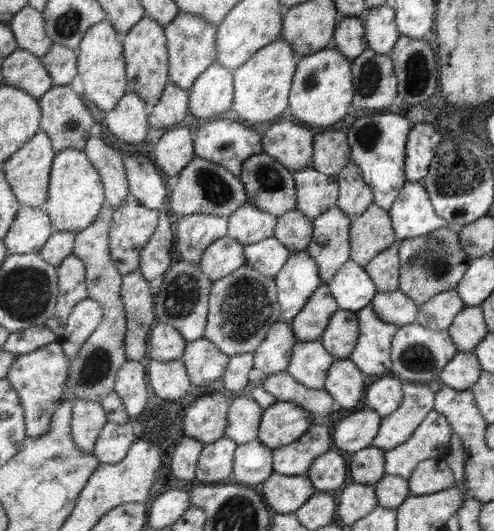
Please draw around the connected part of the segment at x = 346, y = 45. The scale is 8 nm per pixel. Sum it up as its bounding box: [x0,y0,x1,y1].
[333,17,369,62]

